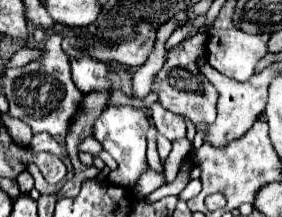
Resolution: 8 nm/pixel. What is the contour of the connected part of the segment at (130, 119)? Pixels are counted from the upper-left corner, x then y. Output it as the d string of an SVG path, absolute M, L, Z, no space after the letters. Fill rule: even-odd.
M114 106L108 107L100 118L94 122L94 138L98 138L106 152L114 156L118 163L118 169L108 174L108 182L122 186L130 190L142 174L148 172L148 160L146 160L146 132L150 130L150 118L144 112L144 108L136 106Z

